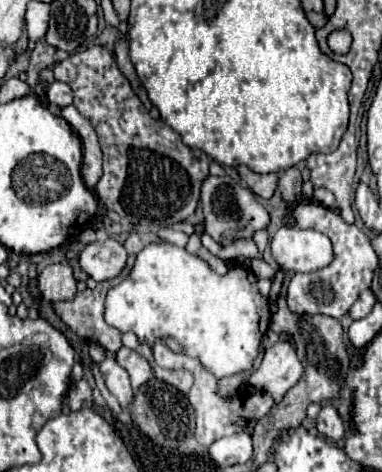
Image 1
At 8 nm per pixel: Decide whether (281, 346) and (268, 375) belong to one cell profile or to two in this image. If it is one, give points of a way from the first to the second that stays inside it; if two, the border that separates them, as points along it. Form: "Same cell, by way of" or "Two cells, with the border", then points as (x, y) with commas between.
Same cell, by way of (282, 368)

